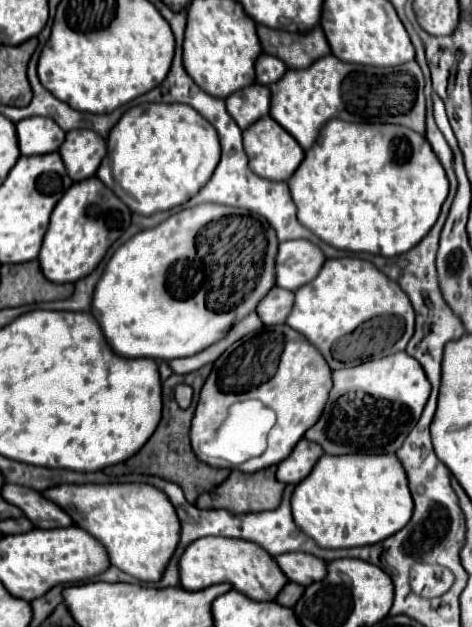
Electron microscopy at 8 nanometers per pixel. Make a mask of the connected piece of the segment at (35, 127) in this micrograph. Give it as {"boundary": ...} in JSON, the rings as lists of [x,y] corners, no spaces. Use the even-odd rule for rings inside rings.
{"boundary":[[[29,117],[17,123],[21,155],[45,155],[57,151],[65,141],[63,129],[47,117]]]}

